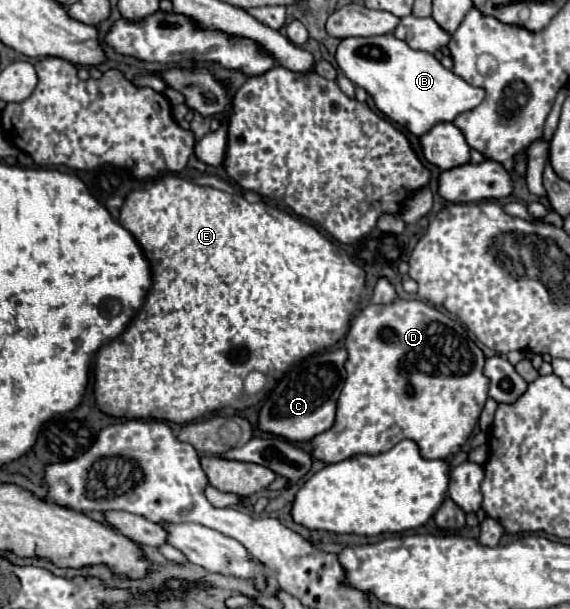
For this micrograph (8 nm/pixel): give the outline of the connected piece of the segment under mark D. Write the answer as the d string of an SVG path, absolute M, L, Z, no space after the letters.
M397 298L397 302L391 302L391 304L369 304L367 308L363 308L359 312L359 316L351 322L351 328L349 328L349 334L345 338L345 350L349 354L347 362L345 362L345 370L347 370L347 378L345 378L345 386L339 394L339 400L337 400L337 416L335 416L335 424L321 432L319 436L315 436L311 440L311 454L313 454L313 460L321 460L325 464L333 464L333 462L341 462L345 458L351 458L355 454L379 454L379 452L387 452L391 450L397 442L409 438L413 440L419 450L421 450L421 456L425 460L445 460L453 454L457 454L471 430L475 428L477 420L479 420L479 414L481 414L481 408L487 400L487 390L489 390L489 378L485 378L483 374L483 362L485 362L485 354L479 350L479 346L469 338L467 330L453 318L449 318L447 314L439 312L437 308L421 302L421 300L403 300L403 298Z

